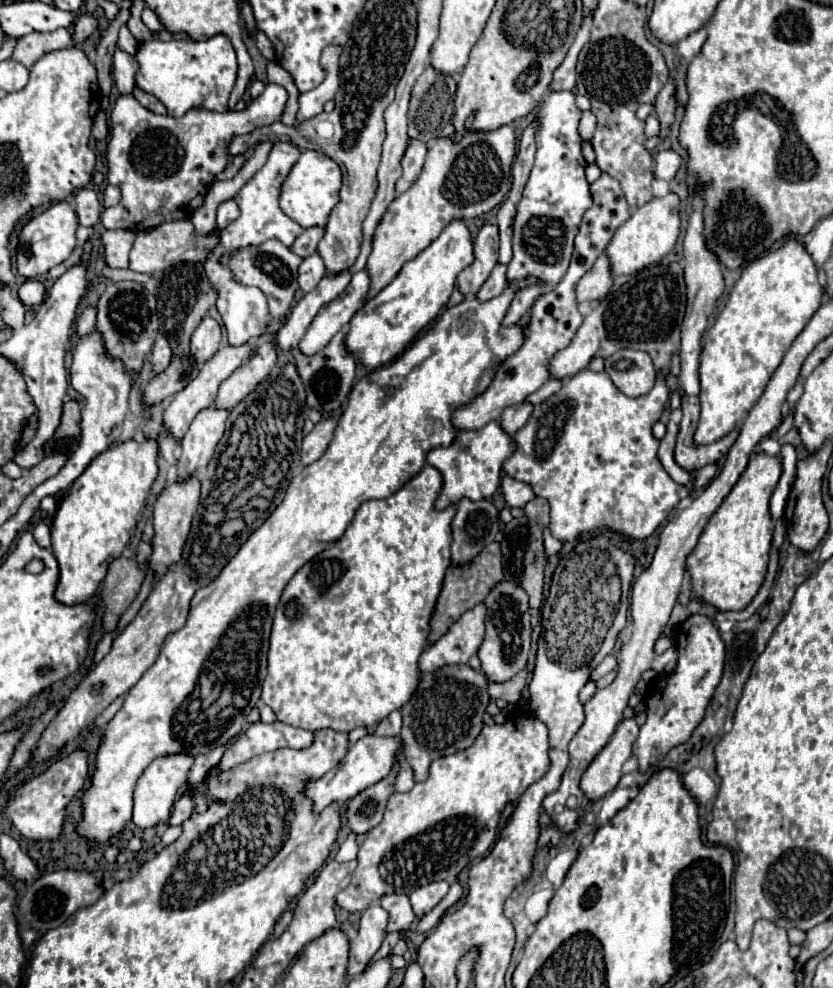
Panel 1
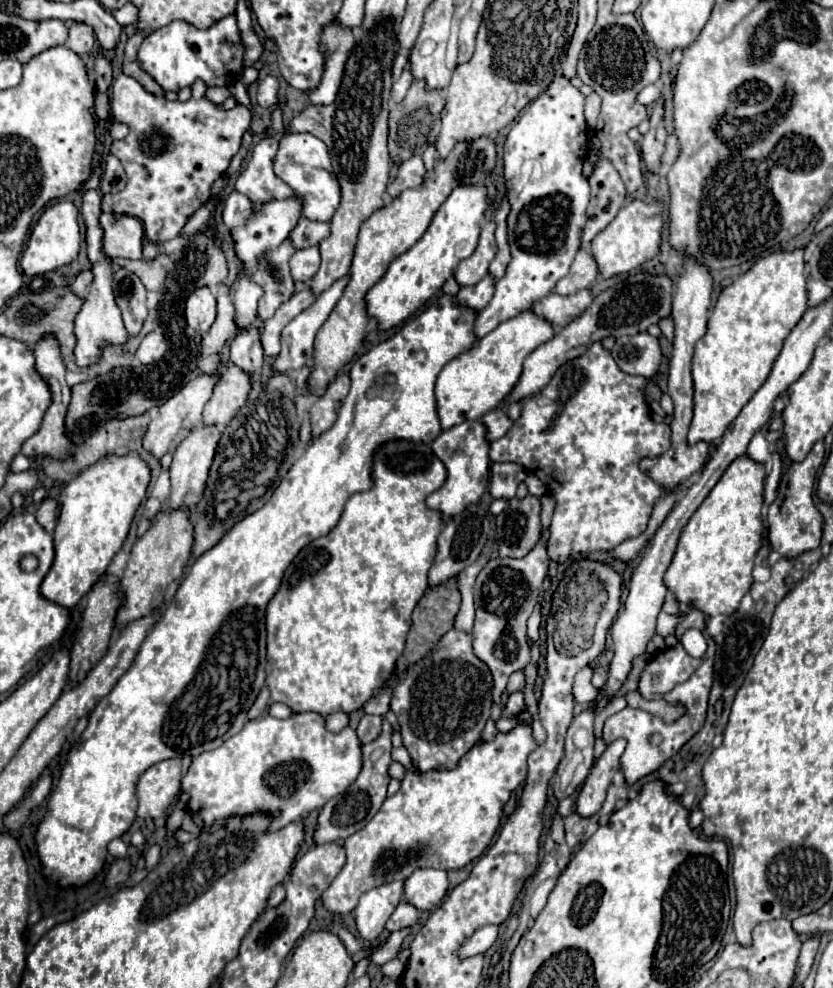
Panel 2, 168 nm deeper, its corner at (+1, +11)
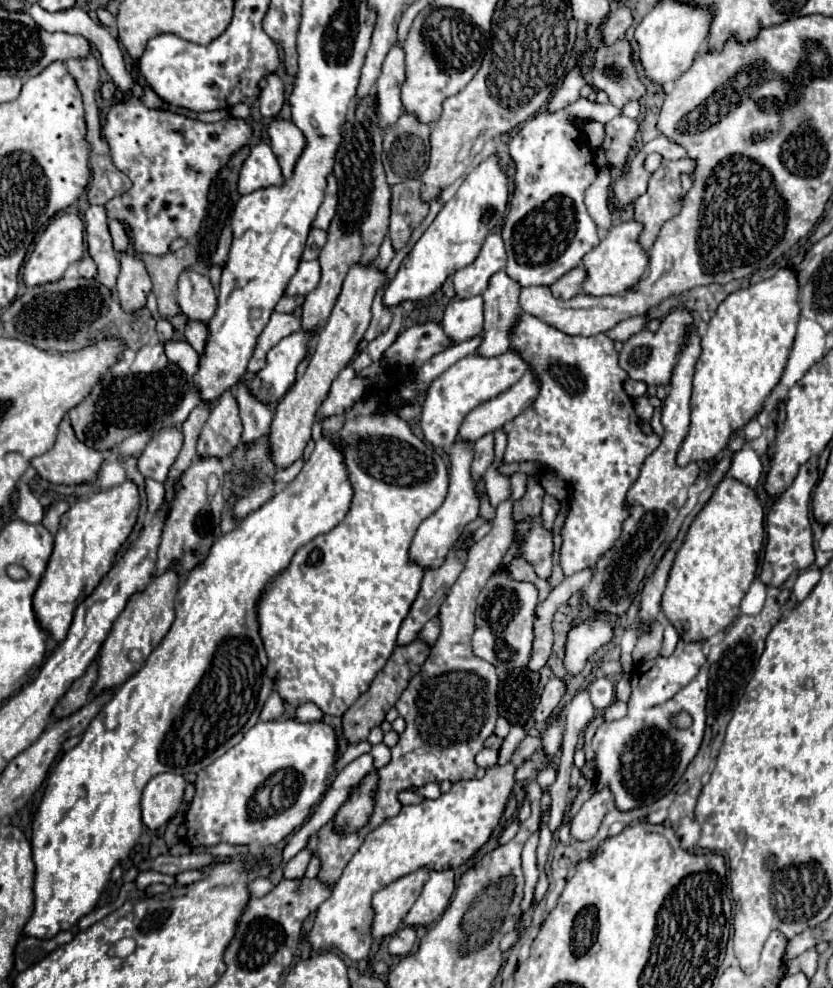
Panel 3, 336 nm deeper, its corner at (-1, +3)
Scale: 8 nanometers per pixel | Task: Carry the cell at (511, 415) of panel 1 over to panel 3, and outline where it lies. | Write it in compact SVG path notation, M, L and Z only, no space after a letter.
M486 434L474 442L474 462L472 462L474 482L482 480L484 472L488 470L492 460L494 460L494 436Z

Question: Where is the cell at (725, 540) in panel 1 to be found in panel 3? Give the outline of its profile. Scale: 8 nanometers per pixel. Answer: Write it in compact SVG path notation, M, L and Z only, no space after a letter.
M724 478L690 524L672 562L662 610L682 640L702 642L726 630L740 616L740 602L756 578L764 540L764 510L756 492L734 478Z

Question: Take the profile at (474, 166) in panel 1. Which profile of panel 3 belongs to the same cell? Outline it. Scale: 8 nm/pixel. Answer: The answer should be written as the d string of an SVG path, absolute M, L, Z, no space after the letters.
M356 264L350 268L350 272L344 280L342 292L336 300L336 306L330 314L330 320L326 324L326 328L320 332L320 336L316 338L314 356L310 358L304 376L294 382L294 386L286 392L286 396L276 406L276 416L272 420L268 440L270 440L270 460L274 460L274 466L278 470L288 468L298 458L302 458L302 452L304 452L306 444L310 442L310 430L316 420L316 412L318 412L320 404L324 402L324 398L328 396L332 380L338 376L338 372L342 368L346 368L350 364L352 356L356 354L356 348L370 324L372 300L374 300L378 288L384 284L384 280L386 280L384 272L376 270L376 266L362 268Z

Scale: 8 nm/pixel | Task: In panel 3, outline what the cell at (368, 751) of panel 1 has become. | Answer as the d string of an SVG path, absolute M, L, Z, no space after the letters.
M270 720L258 722L244 738L224 752L210 766L202 768L196 778L196 796L186 812L186 838L190 848L212 848L220 842L228 844L258 844L272 846L282 842L292 830L300 828L312 814L314 806L324 794L324 780L334 770L336 736L324 722L296 722L296 720Z

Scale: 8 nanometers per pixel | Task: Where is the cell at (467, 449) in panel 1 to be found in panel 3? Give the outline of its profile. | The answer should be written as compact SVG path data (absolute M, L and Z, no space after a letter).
M456 440L454 446L450 448L448 452L450 456L450 462L452 462L452 476L450 476L450 488L448 488L448 496L444 500L444 504L430 516L426 518L414 540L412 540L412 546L408 550L408 556L414 564L422 566L424 570L430 570L430 568L440 568L446 560L446 554L450 552L450 548L456 544L456 540L462 536L464 528L478 518L478 496L476 496L476 484L470 476L470 464L472 464L472 448L468 442L462 442L462 440Z

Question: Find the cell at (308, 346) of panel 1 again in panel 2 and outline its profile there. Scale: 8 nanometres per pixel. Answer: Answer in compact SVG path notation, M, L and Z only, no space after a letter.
M350 274L336 280L328 290L324 290L316 298L316 302L310 308L300 312L300 316L296 316L282 330L282 350L274 362L276 372L286 372L290 368L302 368L304 364L308 364L308 360L312 360L316 334L320 326L328 320L340 296L344 294L348 280L350 280Z

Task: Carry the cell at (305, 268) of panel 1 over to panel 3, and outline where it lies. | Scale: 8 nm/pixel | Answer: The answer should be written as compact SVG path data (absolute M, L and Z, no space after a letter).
M302 260L298 264L296 274L290 278L290 284L286 286L286 296L306 296L312 292L320 282L320 266L318 260Z

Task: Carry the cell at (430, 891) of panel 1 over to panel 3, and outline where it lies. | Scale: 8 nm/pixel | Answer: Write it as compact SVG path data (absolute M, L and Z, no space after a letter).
M448 868L446 872L430 872L430 880L426 882L422 894L418 896L418 900L414 902L414 906L402 922L406 926L430 926L444 914L452 892L454 870Z

